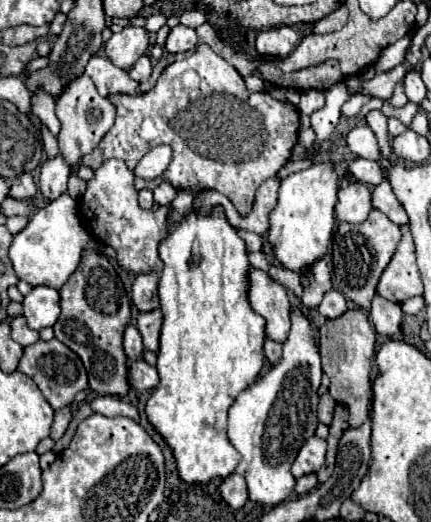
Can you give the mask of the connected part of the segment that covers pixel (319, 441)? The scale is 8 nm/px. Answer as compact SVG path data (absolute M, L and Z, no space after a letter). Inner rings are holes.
M311 436L305 442L305 446L299 450L299 454L297 454L297 458L291 466L293 476L299 478L299 476L305 476L305 474L317 472L325 462L325 452L327 452L327 442L323 438Z

